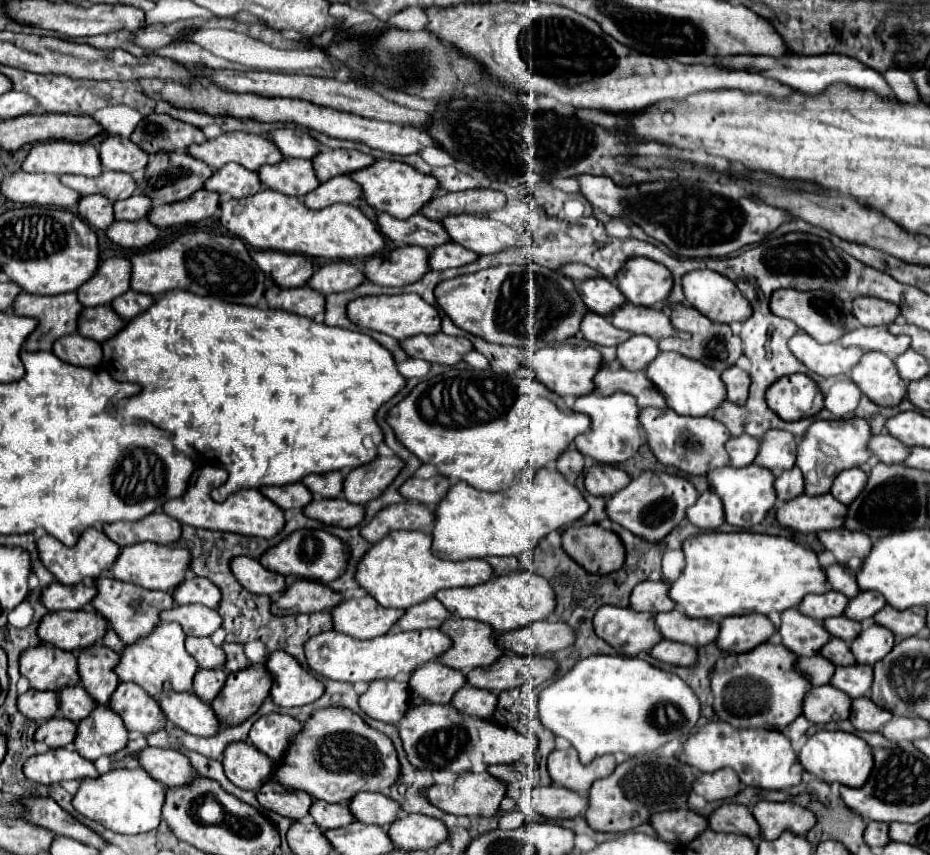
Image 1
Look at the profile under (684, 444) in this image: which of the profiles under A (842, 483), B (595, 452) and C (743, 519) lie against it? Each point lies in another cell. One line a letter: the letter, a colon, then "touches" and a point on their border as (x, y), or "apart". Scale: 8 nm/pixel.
A: apart
B: touches (641, 426)
C: touches (716, 468)

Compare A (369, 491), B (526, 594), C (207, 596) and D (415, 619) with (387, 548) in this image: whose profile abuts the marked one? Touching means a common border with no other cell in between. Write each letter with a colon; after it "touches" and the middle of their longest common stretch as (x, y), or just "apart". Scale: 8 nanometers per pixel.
A: apart
B: touches (462, 586)
C: apart
D: touches (419, 602)

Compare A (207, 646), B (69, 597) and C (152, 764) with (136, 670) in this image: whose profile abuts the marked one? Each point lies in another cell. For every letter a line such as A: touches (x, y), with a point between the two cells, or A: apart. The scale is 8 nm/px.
A: touches (190, 653)
B: apart
C: apart

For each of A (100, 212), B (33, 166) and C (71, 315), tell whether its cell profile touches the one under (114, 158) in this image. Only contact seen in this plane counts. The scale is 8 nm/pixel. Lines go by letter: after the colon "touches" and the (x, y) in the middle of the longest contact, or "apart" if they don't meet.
A: apart
B: touches (99, 159)
C: apart

